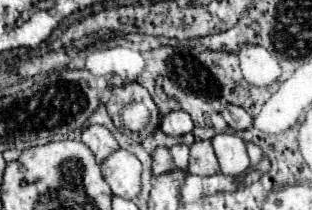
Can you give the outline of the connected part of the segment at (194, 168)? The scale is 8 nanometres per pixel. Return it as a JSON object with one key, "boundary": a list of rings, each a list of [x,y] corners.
{"boundary":[[[196,141],[190,145],[190,165],[188,173],[194,175],[216,175],[220,173],[216,153],[212,149],[212,141]]]}

